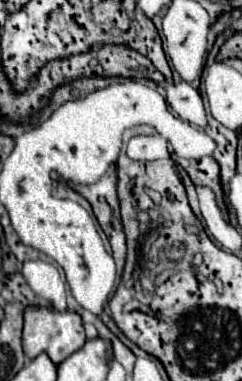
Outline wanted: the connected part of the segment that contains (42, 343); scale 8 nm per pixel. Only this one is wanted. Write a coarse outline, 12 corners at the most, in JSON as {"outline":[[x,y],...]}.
{"outline":[[26,309],[22,347],[54,365],[86,343],[80,315]]}

